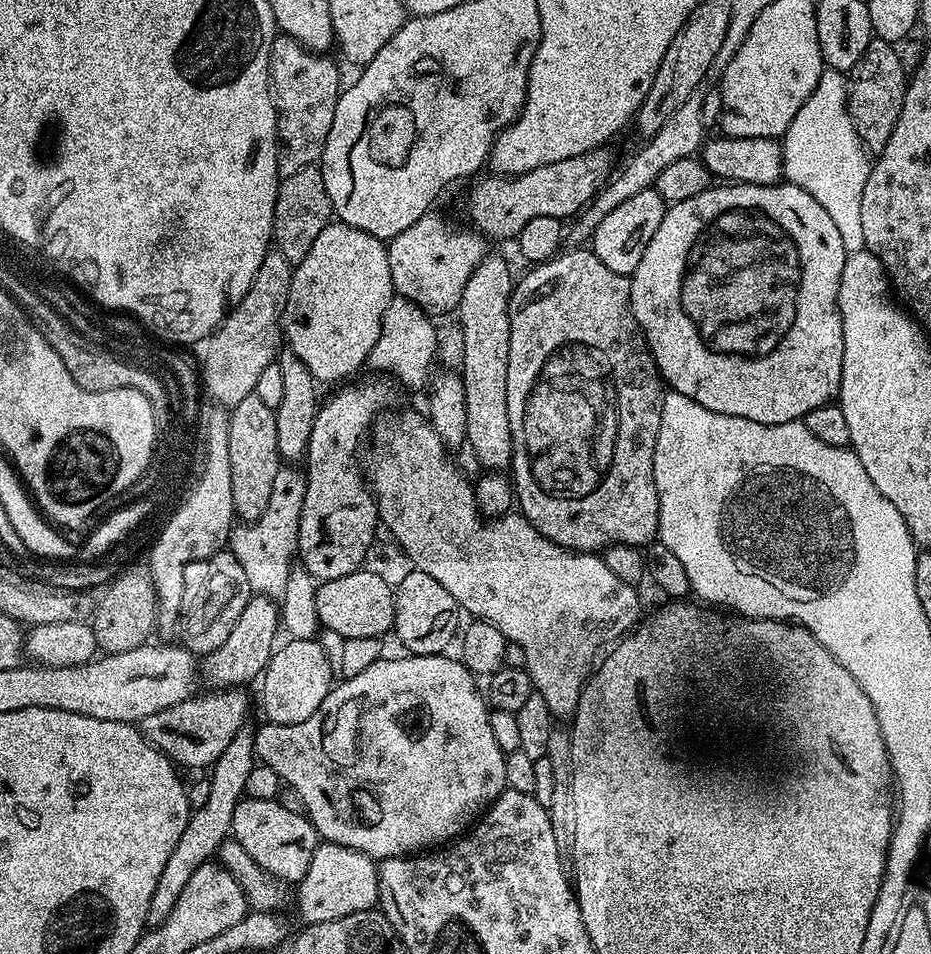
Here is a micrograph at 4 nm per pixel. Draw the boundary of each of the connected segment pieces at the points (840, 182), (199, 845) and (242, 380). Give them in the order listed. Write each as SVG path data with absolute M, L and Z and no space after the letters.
M825 67L824 73L818 78L818 86L814 86L814 94L802 102L802 110L794 114L794 122L785 130L782 137L784 150L783 179L789 184L798 186L830 214L838 235L842 238L845 253L865 251L862 238L862 190L866 190L866 178L870 174L872 164L870 153L854 130L854 122L848 113L848 82L849 77L836 68Z
M245 726L238 730L238 734L234 734L234 738L230 738L226 750L222 750L215 764L211 765L207 777L210 782L210 798L206 798L205 804L189 815L186 830L182 830L182 838L178 838L178 846L174 846L170 858L166 858L166 866L162 866L162 878L158 878L158 886L154 886L154 898L150 898L149 925L161 924L171 914L174 902L178 902L178 894L186 890L186 882L190 882L194 870L209 863L217 855L221 842L231 833L234 806L238 806L245 795L247 779L257 764L256 738L253 729Z
M268 251L266 258L262 258L262 266L258 266L258 274L254 274L254 282L250 282L250 290L246 290L244 297L237 304L232 305L223 322L216 327L216 331L210 333L208 339L203 341L204 353L200 356L200 364L198 362L198 376L202 381L203 391L205 393L208 391L220 403L217 405L230 410L235 404L242 402L242 398L253 395L262 370L266 370L266 366L277 363L278 358L270 358L270 356L278 356L282 348L282 317L286 298L290 294L293 271L293 264L281 252Z

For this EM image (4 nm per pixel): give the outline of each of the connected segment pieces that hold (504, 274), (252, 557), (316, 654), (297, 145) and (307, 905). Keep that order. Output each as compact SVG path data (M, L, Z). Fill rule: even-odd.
M489 254L478 264L474 274L462 290L458 309L460 316L460 340L464 343L464 401L466 402L466 448L484 470L504 470L512 462L512 431L510 410L506 410L506 366L510 358L510 314L508 300L512 296L514 275L512 268L500 256Z
M281 465L273 481L273 489L262 517L250 523L235 525L228 537L227 547L245 571L246 580L255 595L279 600L286 592L286 583L294 566L298 550L298 526L301 525L305 502L307 475L296 466Z
M319 639L294 640L281 643L275 649L270 662L264 667L260 684L260 704L264 707L263 719L269 724L297 724L306 722L314 710L334 687L334 660L319 644Z
M277 34L272 39L268 59L268 87L272 89L272 101L276 107L276 134L278 137L278 159L276 171L281 177L298 174L298 170L313 167L324 154L326 138L330 138L330 126L334 126L334 110L342 91L340 68L331 60L331 55L311 52L303 48L294 38Z
M317 843L306 874L298 881L296 912L305 925L330 922L334 918L346 918L346 914L358 914L377 907L380 891L376 885L378 864L371 856L346 846Z

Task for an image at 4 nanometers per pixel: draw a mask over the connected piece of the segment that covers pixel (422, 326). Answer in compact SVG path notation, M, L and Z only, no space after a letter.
M393 295L383 315L378 341L368 355L367 367L380 371L377 372L380 374L394 374L410 390L425 389L429 379L428 370L438 348L438 334L434 324L430 315L422 311L416 303L404 296Z

